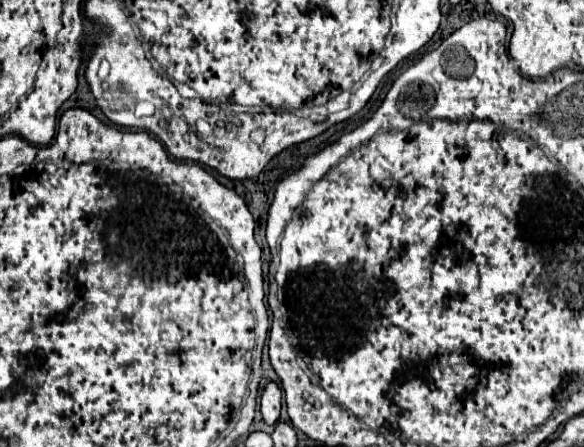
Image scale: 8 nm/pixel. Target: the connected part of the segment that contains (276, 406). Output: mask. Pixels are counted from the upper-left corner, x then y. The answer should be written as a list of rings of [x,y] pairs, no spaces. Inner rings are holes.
[[[270,382],[264,390],[262,390],[262,404],[260,404],[260,412],[262,412],[262,420],[272,426],[278,422],[280,418],[280,398],[282,398],[282,392],[280,388]]]

